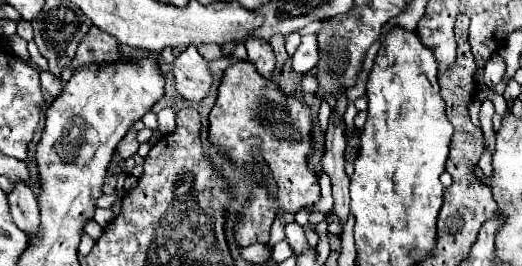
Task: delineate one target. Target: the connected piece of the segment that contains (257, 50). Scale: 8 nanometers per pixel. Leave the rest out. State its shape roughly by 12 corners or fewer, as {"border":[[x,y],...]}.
{"border":[[257,35],[245,41],[249,61],[263,77],[271,79],[275,53]]}

